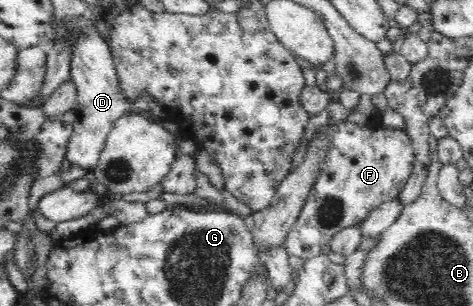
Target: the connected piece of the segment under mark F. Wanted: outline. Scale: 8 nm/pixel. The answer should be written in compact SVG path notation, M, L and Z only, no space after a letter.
M370 120L369 124L363 126L348 121L334 124L331 131L333 131L333 138L324 169L283 244L292 257L308 260L322 254L322 246L330 245L332 237L340 232L340 229L363 222L378 205L398 197L412 173L414 150L410 138L403 129L386 128L380 122Z

